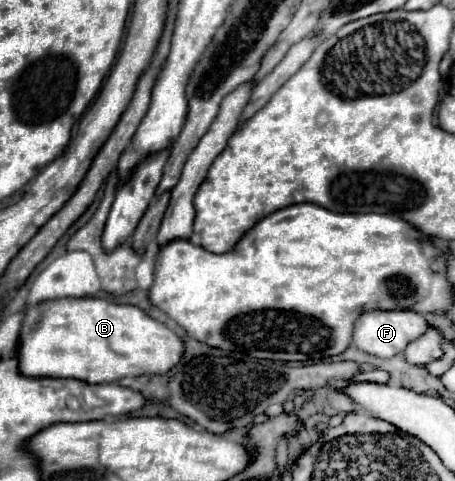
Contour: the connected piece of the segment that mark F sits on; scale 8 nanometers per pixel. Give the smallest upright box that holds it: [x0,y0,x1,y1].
[352,310,428,358]

